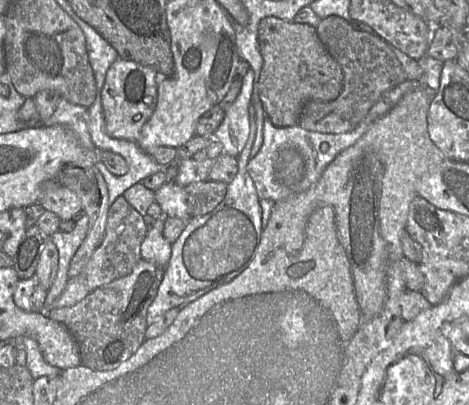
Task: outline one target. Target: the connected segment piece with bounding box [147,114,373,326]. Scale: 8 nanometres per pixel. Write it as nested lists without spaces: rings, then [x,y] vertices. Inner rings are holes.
[[[265,114],[263,144],[253,158],[250,158],[250,152],[255,140],[256,125],[250,124],[248,140],[238,156],[237,174],[228,184],[224,199],[210,213],[191,217],[181,235],[172,243],[165,276],[148,308],[147,325],[156,322],[170,309],[183,307],[237,277],[253,258],[261,237],[260,199],[276,203],[308,190],[336,156],[354,145],[372,124],[365,123],[363,119],[350,132],[319,133],[298,125],[276,127]]]

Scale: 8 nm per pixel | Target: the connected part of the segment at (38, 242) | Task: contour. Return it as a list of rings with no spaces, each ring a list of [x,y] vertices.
[[[36,224],[27,228],[12,258],[13,268],[19,279],[29,279],[34,276],[46,239],[48,238],[41,234]]]

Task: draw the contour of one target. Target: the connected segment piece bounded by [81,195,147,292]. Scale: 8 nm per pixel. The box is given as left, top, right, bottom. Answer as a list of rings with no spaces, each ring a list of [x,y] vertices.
[[[124,196],[117,197],[108,209],[105,237],[81,273],[90,292],[130,274],[142,259],[141,244],[146,236],[144,217],[127,202]]]

